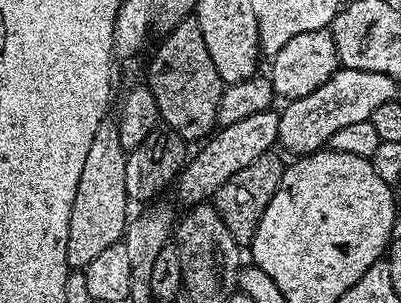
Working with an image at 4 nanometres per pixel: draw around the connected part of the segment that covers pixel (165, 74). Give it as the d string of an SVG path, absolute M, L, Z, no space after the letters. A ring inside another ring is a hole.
M195 16L179 21L169 33L163 34L160 46L148 65L146 84L158 103L160 121L174 130L185 143L200 143L217 128L216 112L222 99L225 84L206 51L206 39L202 39L202 27Z

